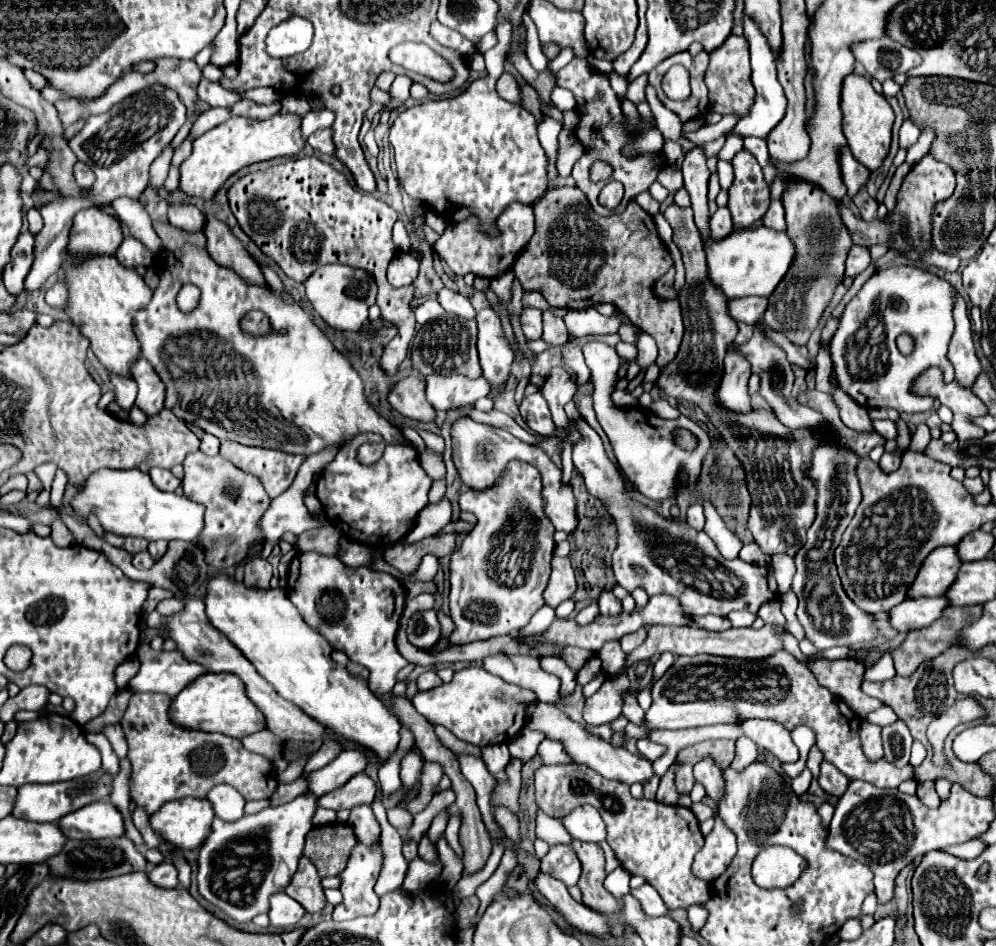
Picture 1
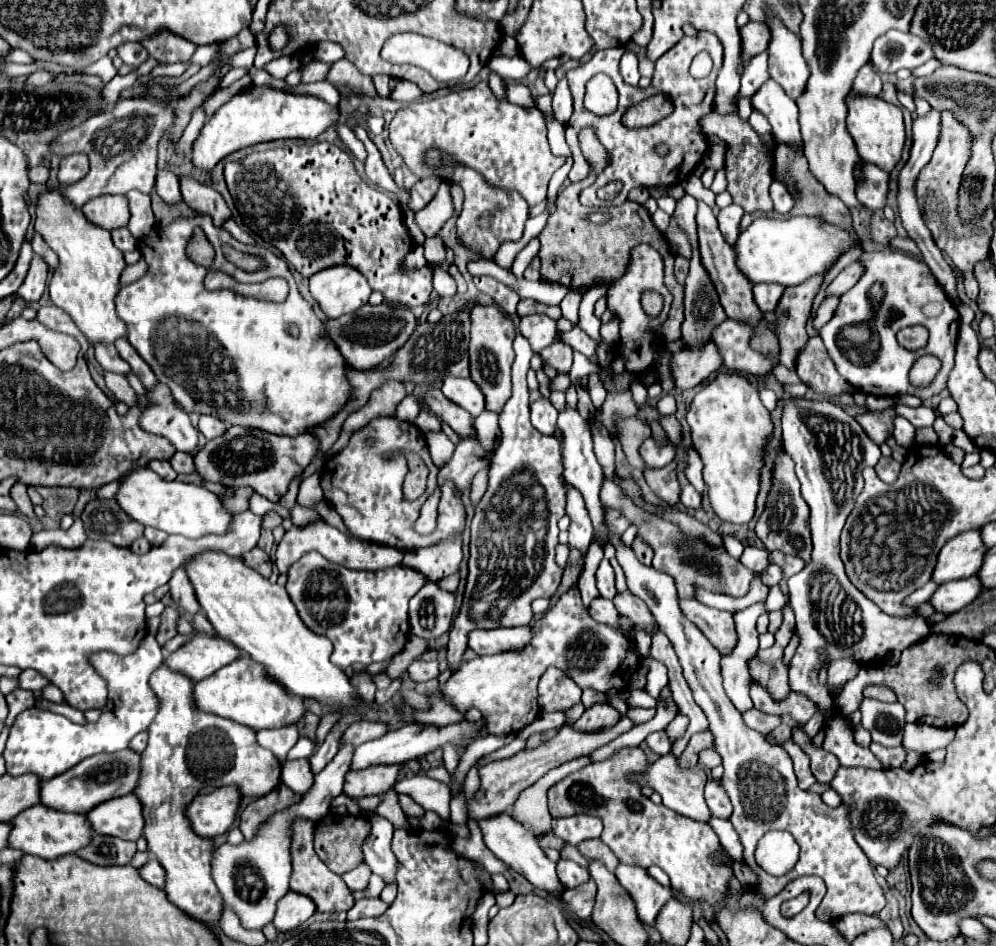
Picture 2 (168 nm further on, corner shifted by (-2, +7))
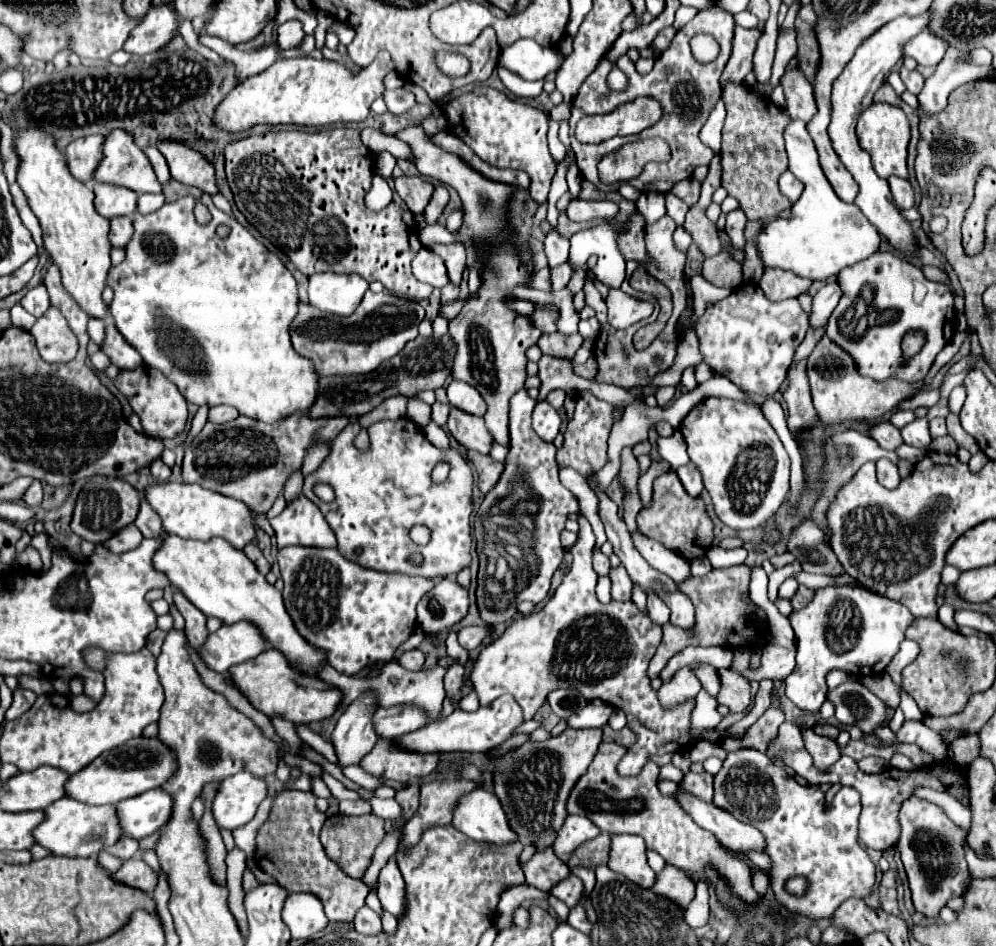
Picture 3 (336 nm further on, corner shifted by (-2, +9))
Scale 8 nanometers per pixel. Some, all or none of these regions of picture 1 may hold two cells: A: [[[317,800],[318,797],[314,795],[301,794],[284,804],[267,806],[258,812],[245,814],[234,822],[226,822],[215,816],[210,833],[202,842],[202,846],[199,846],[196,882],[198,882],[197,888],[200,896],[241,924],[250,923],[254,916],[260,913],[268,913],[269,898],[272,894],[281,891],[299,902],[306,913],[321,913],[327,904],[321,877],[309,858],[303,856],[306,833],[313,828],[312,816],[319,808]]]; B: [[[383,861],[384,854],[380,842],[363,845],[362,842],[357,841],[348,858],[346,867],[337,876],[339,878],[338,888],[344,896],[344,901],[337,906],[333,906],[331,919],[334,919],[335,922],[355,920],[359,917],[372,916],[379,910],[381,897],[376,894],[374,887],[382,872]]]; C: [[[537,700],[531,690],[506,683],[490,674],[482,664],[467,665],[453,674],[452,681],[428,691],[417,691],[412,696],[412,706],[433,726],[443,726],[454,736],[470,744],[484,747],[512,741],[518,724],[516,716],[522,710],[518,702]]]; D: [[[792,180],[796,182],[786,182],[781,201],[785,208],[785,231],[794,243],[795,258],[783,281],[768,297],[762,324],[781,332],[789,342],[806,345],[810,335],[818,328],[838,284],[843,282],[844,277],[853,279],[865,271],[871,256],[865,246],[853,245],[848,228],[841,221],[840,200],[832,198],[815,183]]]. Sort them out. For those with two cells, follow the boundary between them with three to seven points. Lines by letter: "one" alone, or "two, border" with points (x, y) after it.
A: two, border (302, 854), (294, 872), (284, 890)
B: one
C: one
D: two, border (852, 244), (844, 262), (845, 276)

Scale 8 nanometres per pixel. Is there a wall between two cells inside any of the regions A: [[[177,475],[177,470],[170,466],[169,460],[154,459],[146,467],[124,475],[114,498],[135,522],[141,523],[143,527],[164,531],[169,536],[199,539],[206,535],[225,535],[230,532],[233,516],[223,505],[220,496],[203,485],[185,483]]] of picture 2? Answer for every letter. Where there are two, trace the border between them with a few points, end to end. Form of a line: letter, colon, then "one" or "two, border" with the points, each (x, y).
A: two, border (146, 466), (149, 466), (162, 478), (168, 480), (176, 478)

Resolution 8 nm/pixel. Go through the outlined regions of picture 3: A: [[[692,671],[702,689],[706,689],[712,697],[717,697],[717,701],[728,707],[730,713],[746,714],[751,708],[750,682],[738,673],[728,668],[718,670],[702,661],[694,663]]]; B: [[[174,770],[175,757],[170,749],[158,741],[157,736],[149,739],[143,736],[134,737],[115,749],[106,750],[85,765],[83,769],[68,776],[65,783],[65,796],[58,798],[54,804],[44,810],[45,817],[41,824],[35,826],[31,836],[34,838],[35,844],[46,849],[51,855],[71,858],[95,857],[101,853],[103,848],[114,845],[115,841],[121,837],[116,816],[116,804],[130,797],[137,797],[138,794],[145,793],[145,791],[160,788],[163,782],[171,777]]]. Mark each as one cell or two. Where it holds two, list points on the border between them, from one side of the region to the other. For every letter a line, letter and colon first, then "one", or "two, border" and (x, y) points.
A: two, border (719, 670), (720, 691), (717, 696)
B: two, border (65, 796), (74, 798), (82, 803), (93, 805), (112, 804), (114, 806)

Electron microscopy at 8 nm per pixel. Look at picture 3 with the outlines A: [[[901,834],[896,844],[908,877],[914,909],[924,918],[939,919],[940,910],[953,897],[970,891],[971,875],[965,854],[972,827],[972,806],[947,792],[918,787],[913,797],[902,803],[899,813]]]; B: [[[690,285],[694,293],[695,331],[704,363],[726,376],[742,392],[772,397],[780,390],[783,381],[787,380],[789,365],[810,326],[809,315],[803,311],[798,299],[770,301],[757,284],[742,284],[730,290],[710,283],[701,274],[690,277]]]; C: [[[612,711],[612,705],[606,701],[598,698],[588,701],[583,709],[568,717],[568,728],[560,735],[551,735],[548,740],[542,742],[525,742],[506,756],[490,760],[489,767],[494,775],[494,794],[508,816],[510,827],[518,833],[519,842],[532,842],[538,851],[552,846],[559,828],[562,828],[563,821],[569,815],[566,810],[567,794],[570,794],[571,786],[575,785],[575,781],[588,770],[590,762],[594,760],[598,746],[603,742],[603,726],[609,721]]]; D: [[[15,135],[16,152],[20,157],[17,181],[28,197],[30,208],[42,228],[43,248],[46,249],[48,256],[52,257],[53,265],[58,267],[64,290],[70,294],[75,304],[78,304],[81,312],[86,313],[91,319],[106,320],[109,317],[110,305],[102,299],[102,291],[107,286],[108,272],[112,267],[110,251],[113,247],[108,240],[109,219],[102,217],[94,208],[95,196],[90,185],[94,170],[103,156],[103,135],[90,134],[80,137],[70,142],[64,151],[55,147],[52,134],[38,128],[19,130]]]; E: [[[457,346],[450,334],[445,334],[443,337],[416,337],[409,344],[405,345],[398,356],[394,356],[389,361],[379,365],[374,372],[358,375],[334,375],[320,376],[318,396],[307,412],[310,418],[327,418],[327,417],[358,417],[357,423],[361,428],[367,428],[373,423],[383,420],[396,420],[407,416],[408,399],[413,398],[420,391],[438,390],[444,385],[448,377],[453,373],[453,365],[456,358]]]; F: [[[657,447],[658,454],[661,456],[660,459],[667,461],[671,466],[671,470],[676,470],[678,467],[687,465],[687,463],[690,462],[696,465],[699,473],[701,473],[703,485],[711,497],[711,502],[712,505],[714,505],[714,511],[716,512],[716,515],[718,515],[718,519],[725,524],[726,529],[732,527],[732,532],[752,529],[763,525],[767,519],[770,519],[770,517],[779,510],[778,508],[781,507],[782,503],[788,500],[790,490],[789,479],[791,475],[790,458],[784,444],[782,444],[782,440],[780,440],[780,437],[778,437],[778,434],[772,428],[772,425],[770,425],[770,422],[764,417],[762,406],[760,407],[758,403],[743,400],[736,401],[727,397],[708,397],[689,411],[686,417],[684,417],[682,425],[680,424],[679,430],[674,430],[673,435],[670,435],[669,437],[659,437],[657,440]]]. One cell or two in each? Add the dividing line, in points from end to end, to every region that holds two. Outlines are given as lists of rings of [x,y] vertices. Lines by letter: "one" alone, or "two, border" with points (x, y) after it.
A: two, border (913, 796), (934, 802), (950, 819), (968, 832)
B: two, border (732, 290), (724, 298), (711, 303), (698, 317), (697, 322)
C: two, border (568, 728), (595, 726), (602, 728)
D: two, border (64, 151), (66, 167), (70, 174), (75, 179), (89, 184)
E: two, border (409, 397), (399, 393), (388, 396), (368, 412), (358, 417)
F: two, border (679, 430), (686, 443), (687, 455), (691, 461)

